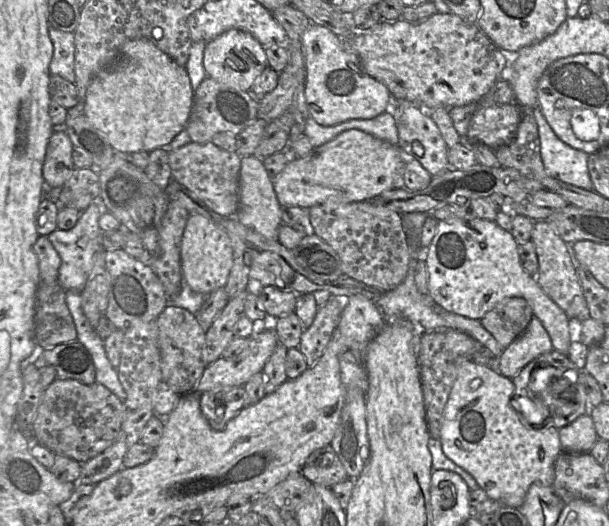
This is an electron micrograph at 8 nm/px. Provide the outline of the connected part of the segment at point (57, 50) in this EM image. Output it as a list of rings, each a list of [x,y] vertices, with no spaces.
[[[48,24],[48,35],[53,44],[53,56],[49,64],[50,74],[60,76],[74,83],[74,32],[59,31]]]

